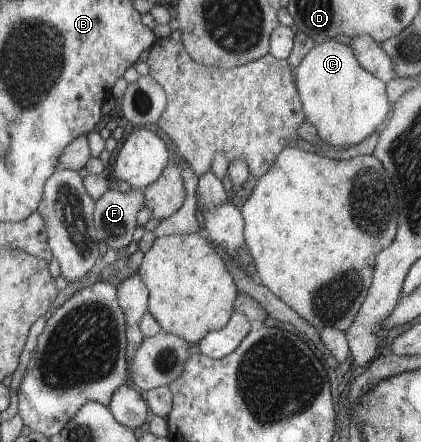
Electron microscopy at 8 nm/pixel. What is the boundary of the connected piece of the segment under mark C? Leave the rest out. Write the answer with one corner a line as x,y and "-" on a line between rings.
337,39
323,41
313,46
294,70
305,121
315,127
325,144
349,148
379,131
389,112
385,84
370,71
365,72
349,44
337,44

